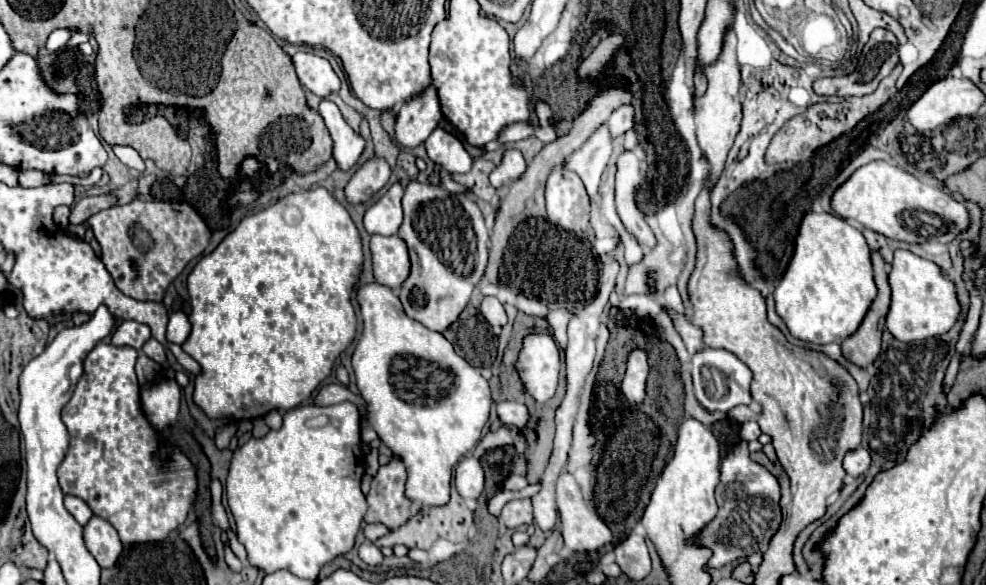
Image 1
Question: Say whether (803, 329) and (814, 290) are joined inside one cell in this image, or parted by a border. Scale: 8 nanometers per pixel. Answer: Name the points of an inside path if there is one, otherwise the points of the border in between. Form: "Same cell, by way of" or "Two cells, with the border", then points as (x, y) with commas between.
Same cell, by way of (819, 307)

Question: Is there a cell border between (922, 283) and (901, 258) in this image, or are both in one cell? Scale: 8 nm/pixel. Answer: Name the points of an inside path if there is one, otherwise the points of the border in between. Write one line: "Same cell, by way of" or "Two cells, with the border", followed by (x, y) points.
Same cell, by way of (911, 260)

